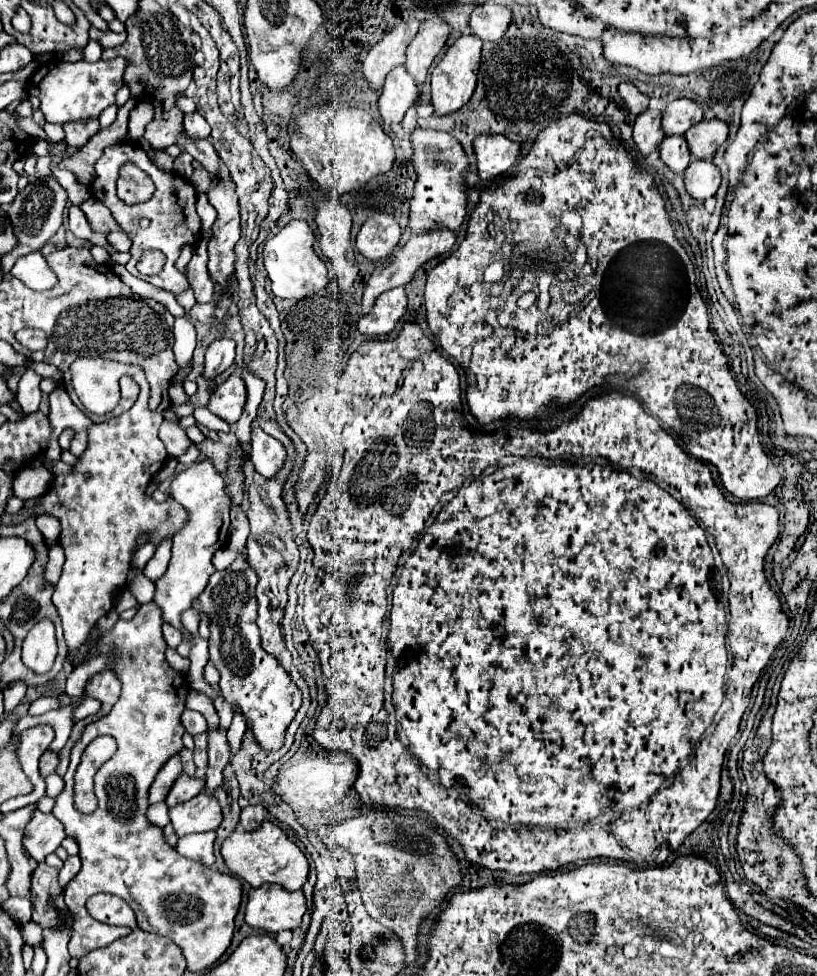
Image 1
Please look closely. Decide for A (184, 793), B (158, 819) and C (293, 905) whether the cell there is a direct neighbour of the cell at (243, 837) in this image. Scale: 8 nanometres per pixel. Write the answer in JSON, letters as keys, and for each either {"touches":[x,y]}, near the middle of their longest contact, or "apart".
{"A":"apart","B":"apart","C":{"touches":[277,884]}}

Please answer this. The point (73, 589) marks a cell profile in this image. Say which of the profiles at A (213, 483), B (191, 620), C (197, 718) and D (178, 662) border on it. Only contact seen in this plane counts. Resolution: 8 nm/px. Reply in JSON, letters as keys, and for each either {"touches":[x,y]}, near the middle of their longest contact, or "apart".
{"A":{"touches":[184,511]},"B":"apart","C":"apart","D":"apart"}

